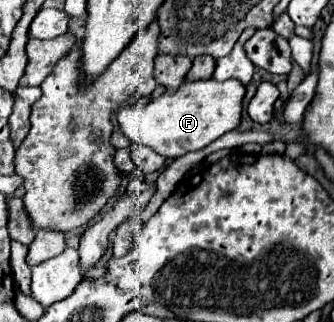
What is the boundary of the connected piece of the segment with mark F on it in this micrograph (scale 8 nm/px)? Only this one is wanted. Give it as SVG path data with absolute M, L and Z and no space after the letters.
M237 79L215 81L185 81L175 91L165 91L149 103L135 103L121 107L117 111L117 123L121 133L137 145L145 145L161 153L165 159L177 159L189 151L199 151L239 127L241 109L243 109L245 87Z

